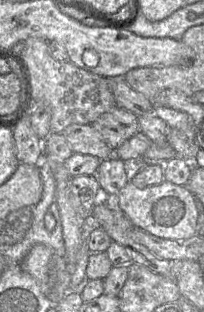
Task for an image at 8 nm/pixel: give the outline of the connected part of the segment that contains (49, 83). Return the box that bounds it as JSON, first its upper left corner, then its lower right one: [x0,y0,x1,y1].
[19,38,116,133]

